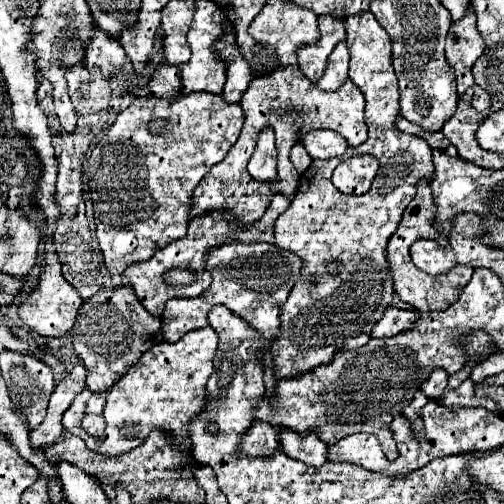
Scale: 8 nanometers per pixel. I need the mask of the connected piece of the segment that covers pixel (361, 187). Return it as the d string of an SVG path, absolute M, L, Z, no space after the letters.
M369 154L353 156L335 168L331 180L335 188L343 194L365 194L371 188L377 168L377 158Z

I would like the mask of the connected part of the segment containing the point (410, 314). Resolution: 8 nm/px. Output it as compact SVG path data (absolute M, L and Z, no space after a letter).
M391 306L385 310L383 318L375 324L371 336L373 338L391 338L401 332L413 330L417 316L419 316L419 312L415 312L415 310L399 310L399 308Z

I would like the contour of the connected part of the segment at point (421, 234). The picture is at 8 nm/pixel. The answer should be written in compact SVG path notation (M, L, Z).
M419 182L417 184L417 194L415 198L411 200L411 204L407 206L405 214L403 214L403 220L397 228L397 232L391 236L389 240L389 248L387 248L387 262L389 262L389 268L391 268L391 274L393 274L393 280L395 280L395 294L405 302L409 304L411 308L419 310L419 312L435 312L435 310L447 310L461 294L461 290L469 284L471 280L471 274L473 274L473 268L471 266L457 266L453 268L449 274L445 276L429 276L425 272L421 272L413 262L411 262L411 256L409 256L409 248L413 246L413 242L421 240L421 238L431 238L431 240L437 240L439 244L447 244L449 238L447 234L439 232L435 226L433 226L433 216L435 216L435 202L433 202L433 194L429 190L429 184L427 182Z

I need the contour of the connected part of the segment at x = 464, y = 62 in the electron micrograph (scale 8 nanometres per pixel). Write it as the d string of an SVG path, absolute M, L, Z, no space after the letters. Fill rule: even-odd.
M473 10L465 14L459 22L451 24L449 34L447 34L447 44L445 44L445 58L449 66L455 72L455 82L457 82L457 94L463 96L463 92L473 86L473 76L471 76L471 66L475 60L485 52L485 42L475 26L475 16Z

